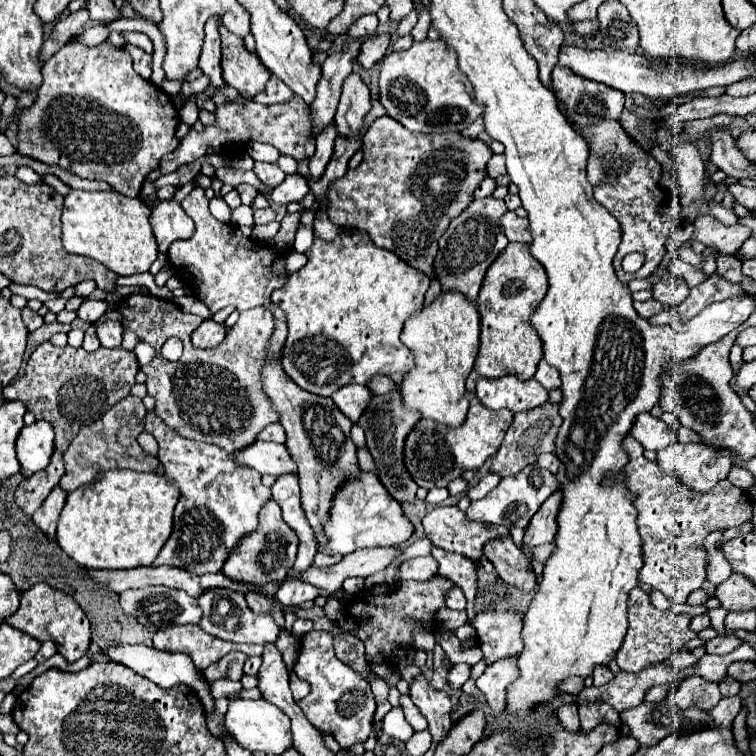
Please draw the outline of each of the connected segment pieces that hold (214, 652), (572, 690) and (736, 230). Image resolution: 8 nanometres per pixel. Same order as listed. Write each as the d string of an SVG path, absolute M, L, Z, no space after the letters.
M170 625L160 629L154 635L154 647L160 651L190 655L198 671L204 671L208 665L220 661L230 651L242 651L248 657L262 655L262 645L238 645L220 641L218 637L204 633L198 625Z
M572 677L572 679L564 679L564 683L558 686L559 691L566 691L570 695L576 695L582 689L582 679L580 677Z
M710 215L696 217L692 221L692 227L692 241L702 241L706 247L714 247L724 255L736 255L742 243L752 235L752 231L744 225L726 227Z

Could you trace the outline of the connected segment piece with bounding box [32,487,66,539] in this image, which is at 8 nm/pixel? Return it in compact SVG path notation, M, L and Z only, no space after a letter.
M54 487L52 493L42 503L42 507L32 517L34 523L36 523L36 527L44 535L48 535L48 539L54 539L54 535L56 535L56 523L58 523L60 511L64 507L64 501L66 501L66 493L60 487Z

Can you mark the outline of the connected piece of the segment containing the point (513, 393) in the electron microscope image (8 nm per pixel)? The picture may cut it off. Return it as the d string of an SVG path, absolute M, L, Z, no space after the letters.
M504 375L498 379L480 377L476 383L476 397L488 409L510 409L514 413L526 411L548 401L548 391L536 379L522 381L518 375Z

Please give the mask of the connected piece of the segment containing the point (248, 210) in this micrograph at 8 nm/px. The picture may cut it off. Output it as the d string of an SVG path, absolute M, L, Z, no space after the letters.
M242 204L236 209L232 210L230 223L238 227L241 227L244 225L253 227L255 224L253 219L252 207Z

